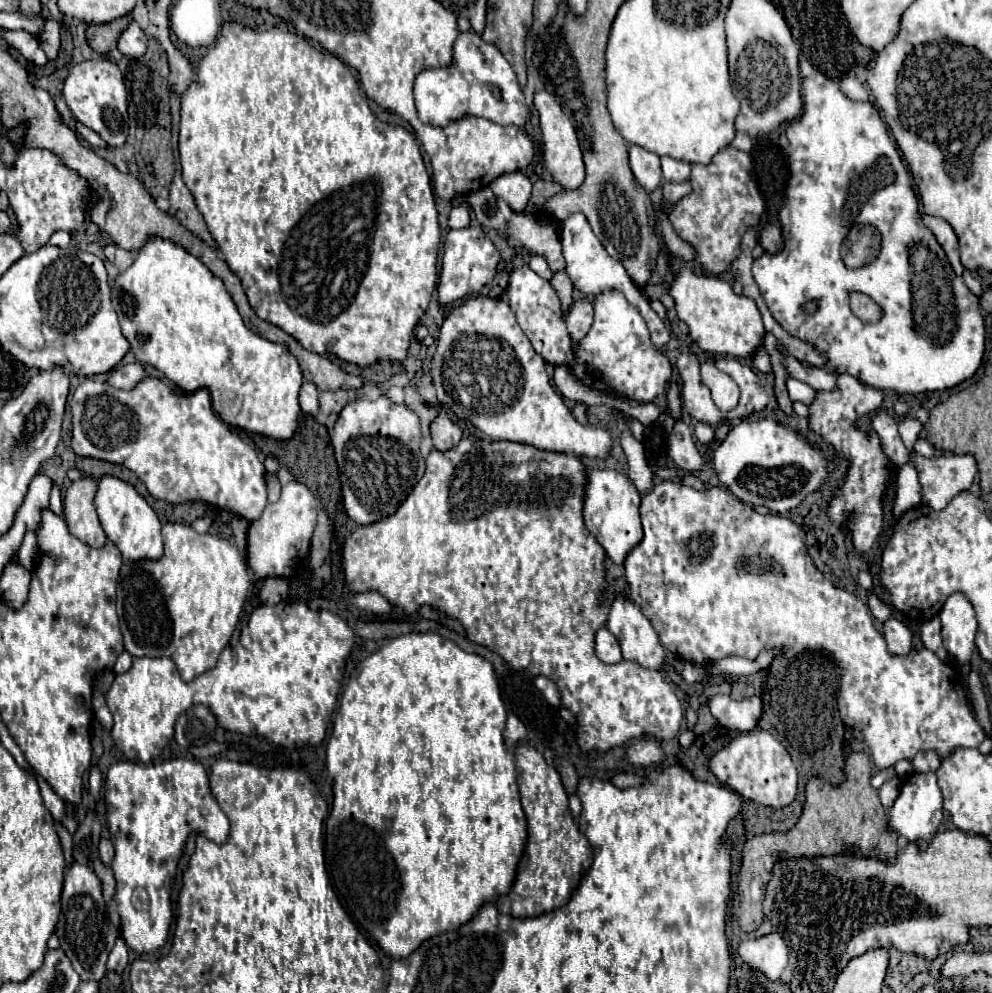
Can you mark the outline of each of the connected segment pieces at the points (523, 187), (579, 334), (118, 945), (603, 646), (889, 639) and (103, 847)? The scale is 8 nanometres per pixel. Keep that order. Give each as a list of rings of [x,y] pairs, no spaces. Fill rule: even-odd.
[[[510,172],[510,174],[498,176],[490,184],[490,190],[496,196],[504,198],[514,212],[524,212],[532,194],[532,182],[522,172]]]
[[[580,300],[572,306],[572,310],[566,316],[566,328],[568,328],[568,336],[572,340],[572,346],[576,348],[580,344],[580,340],[588,334],[590,326],[592,326],[592,304],[590,300]]]
[[[119,935],[108,956],[108,970],[124,970],[128,966],[128,959],[128,948],[122,936]]]
[[[600,628],[600,630],[596,632],[594,652],[596,652],[596,656],[598,656],[604,664],[616,664],[616,662],[622,660],[620,644],[618,644],[618,640],[616,640],[606,628]]]
[[[890,618],[884,622],[884,638],[890,654],[906,656],[912,648],[912,632],[896,618]]]
[[[102,838],[100,840],[98,854],[100,854],[100,860],[102,860],[104,866],[110,866],[112,864],[112,860],[114,860],[114,848],[112,848],[112,842],[108,838]]]

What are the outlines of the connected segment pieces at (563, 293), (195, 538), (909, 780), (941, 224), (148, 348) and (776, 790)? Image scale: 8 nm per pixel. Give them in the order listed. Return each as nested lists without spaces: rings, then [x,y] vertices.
[[[562,270],[562,272],[556,272],[550,280],[552,288],[556,290],[556,294],[560,296],[560,304],[564,308],[564,312],[568,312],[570,304],[572,304],[572,282],[568,278],[568,274]]]
[[[174,522],[162,526],[162,538],[162,558],[124,562],[120,568],[120,576],[116,582],[120,632],[124,636],[126,652],[130,652],[136,658],[172,658],[178,666],[180,678],[184,682],[190,682],[192,678],[212,668],[224,646],[230,642],[250,588],[250,578],[246,560],[240,556],[232,540],[212,534],[198,534],[192,526]]]
[[[910,774],[902,780],[900,796],[888,808],[888,830],[896,832],[908,844],[916,844],[920,850],[928,848],[932,836],[936,836],[942,824],[942,792],[936,784],[936,774]]]
[[[924,216],[924,224],[932,230],[932,234],[936,236],[936,240],[940,242],[940,246],[944,248],[948,260],[950,260],[950,266],[952,270],[962,276],[964,268],[960,264],[960,252],[958,252],[958,238],[956,238],[956,232],[952,230],[952,226],[942,220],[942,218],[936,218],[936,216]]]
[[[160,238],[148,240],[148,244],[144,244],[136,252],[136,258],[134,258],[132,266],[118,274],[118,278],[114,282],[114,288],[112,288],[112,304],[114,304],[114,310],[118,314],[124,338],[130,342],[130,346],[132,346],[132,350],[134,350],[134,354],[140,362],[146,362],[146,364],[158,368],[166,378],[170,378],[184,392],[194,392],[194,390],[200,390],[200,388],[210,390],[214,410],[220,414],[220,418],[226,424],[238,426],[238,428],[244,428],[244,430],[250,430],[250,432],[256,432],[256,434],[264,434],[264,436],[270,436],[270,438],[276,438],[276,440],[292,438],[292,434],[296,430],[296,420],[298,420],[298,414],[300,414],[298,390],[300,390],[302,380],[304,380],[296,358],[282,344],[274,344],[274,342],[270,342],[270,340],[266,340],[266,338],[262,338],[262,336],[258,336],[258,334],[254,334],[252,330],[246,328],[242,316],[236,310],[236,304],[232,302],[232,296],[224,288],[224,282],[220,278],[212,276],[212,272],[208,272],[208,268],[204,268],[204,264],[196,256],[192,256],[190,252],[184,252],[184,248],[180,248],[178,244],[172,244],[172,240],[160,240]]]
[[[752,730],[732,738],[726,746],[710,756],[708,768],[718,778],[718,782],[758,804],[782,808],[788,806],[796,796],[796,766],[786,748],[766,730]]]

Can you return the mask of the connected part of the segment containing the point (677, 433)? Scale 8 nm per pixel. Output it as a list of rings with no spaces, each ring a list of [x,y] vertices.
[[[682,420],[674,424],[668,436],[668,456],[674,460],[678,468],[682,468],[688,474],[696,474],[704,466],[704,458],[692,438],[692,430]]]

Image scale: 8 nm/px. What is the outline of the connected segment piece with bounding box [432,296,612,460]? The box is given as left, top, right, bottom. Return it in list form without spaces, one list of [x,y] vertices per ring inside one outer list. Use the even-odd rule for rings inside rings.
[[[478,296],[468,298],[464,304],[454,308],[442,324],[432,364],[434,364],[432,378],[438,392],[438,402],[448,406],[458,418],[472,424],[478,432],[482,432],[490,440],[520,442],[548,452],[564,452],[600,460],[606,460],[610,456],[612,450],[610,434],[600,426],[580,424],[572,416],[562,396],[552,388],[548,380],[544,358],[532,348],[530,340],[518,326],[516,316],[510,310],[508,302],[500,298],[496,300],[488,296]]]

